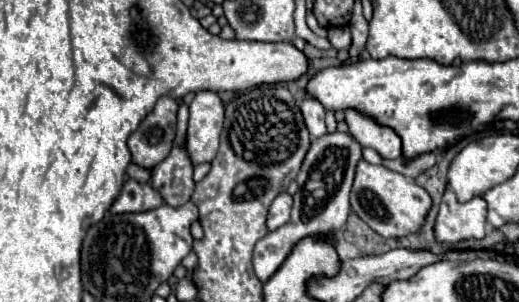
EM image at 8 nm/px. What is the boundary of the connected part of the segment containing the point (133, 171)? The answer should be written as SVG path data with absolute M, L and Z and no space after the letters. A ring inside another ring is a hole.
M130 163L130 165L128 166L127 174L130 178L133 178L138 182L148 182L151 177L151 173L149 170L134 163Z

